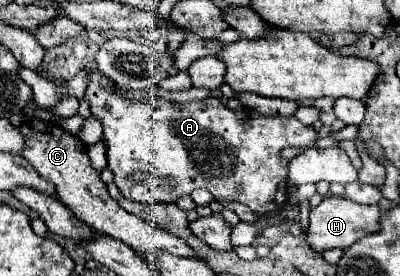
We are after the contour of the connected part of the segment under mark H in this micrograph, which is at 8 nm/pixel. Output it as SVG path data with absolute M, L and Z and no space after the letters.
M324 197L322 203L310 211L310 231L306 235L306 243L314 251L324 249L348 249L352 243L362 239L364 235L380 231L380 207L378 205L360 205L352 203L348 197Z

